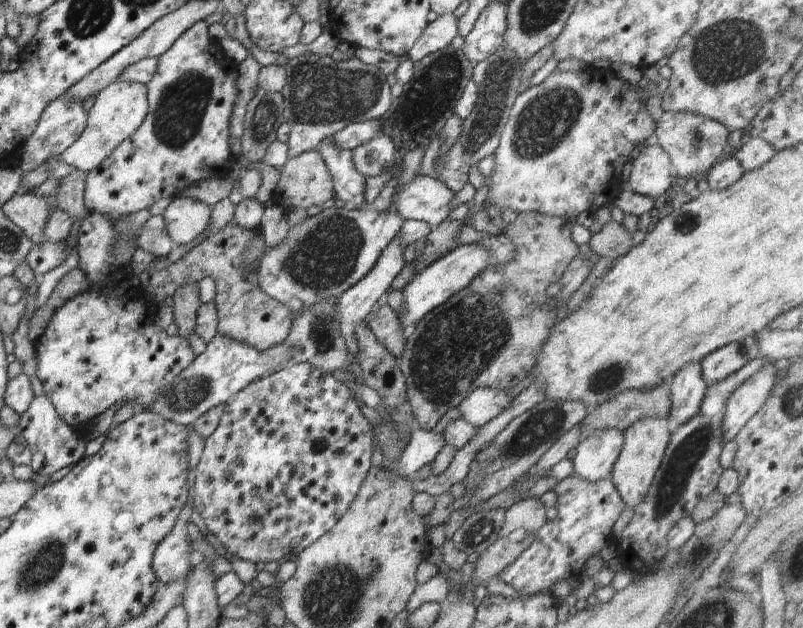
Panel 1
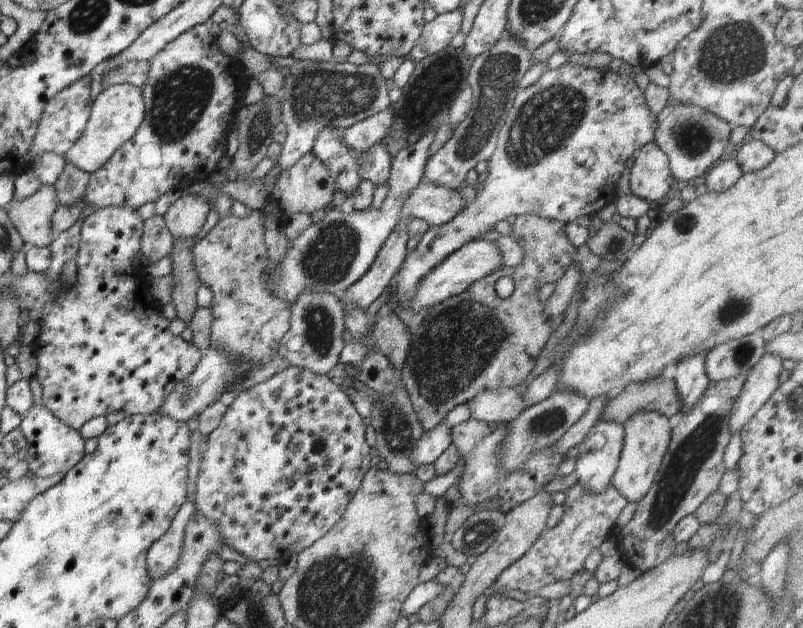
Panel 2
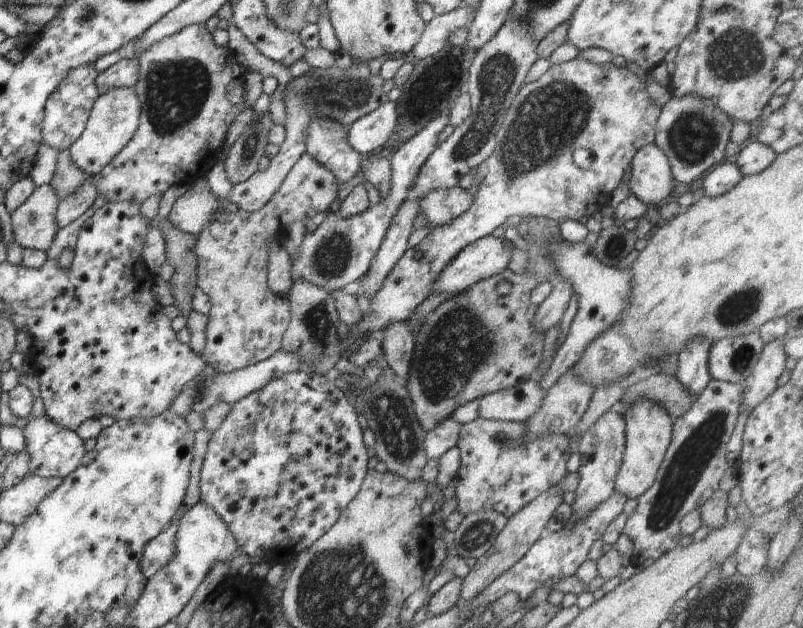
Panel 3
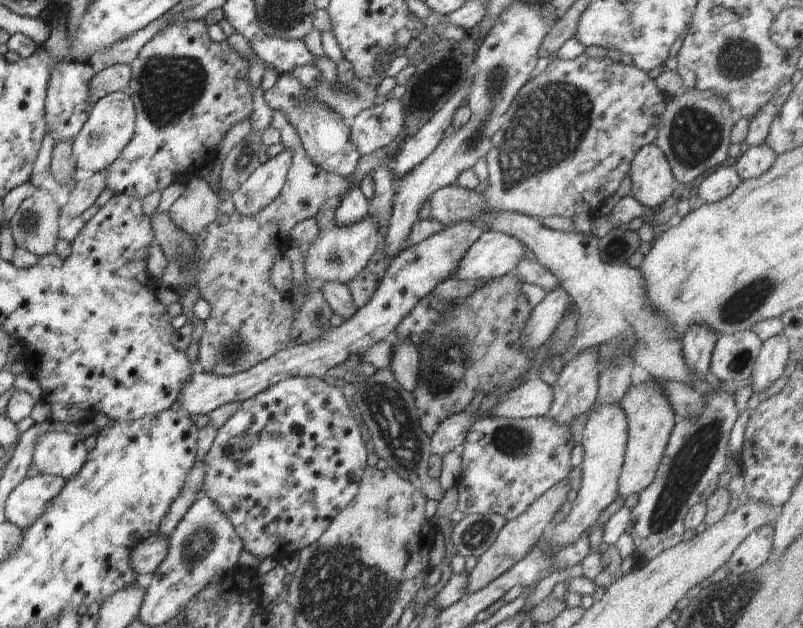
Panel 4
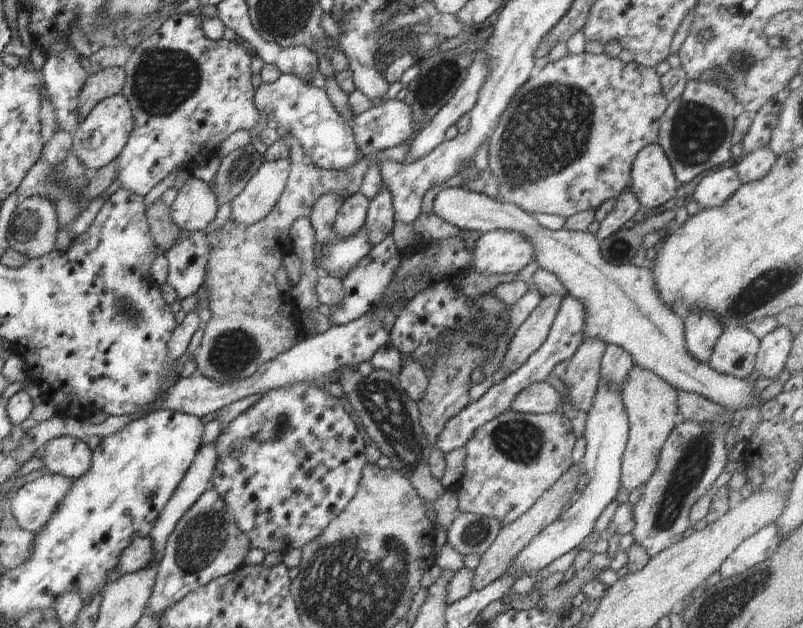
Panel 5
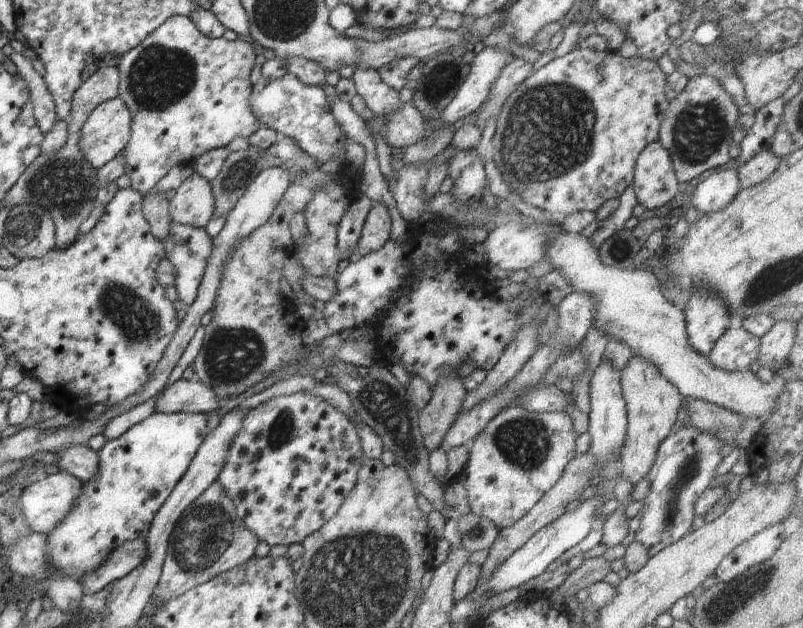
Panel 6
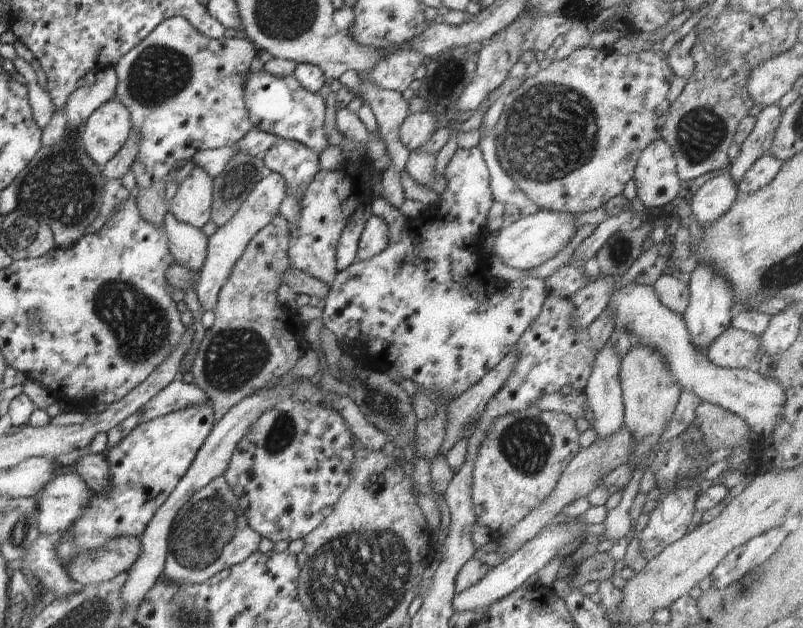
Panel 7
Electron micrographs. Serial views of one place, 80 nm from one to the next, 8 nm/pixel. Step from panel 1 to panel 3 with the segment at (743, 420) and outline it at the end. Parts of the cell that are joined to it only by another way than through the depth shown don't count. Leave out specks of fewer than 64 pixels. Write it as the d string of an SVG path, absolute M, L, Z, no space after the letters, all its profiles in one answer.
M782 339L765 344L760 360L744 382L744 399L740 406L740 414L745 411L752 412L756 406L762 404L770 394L777 390L777 380L785 371L786 360Z

